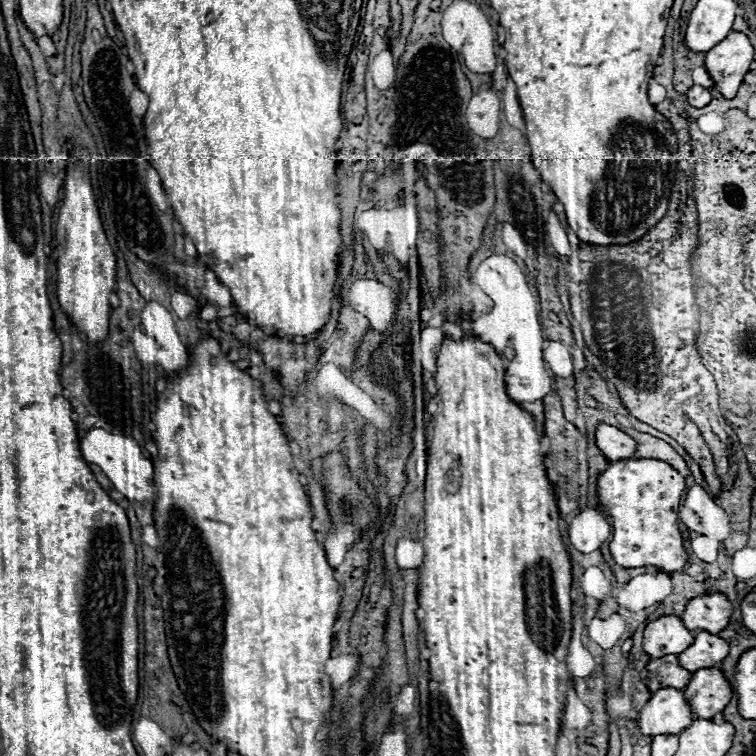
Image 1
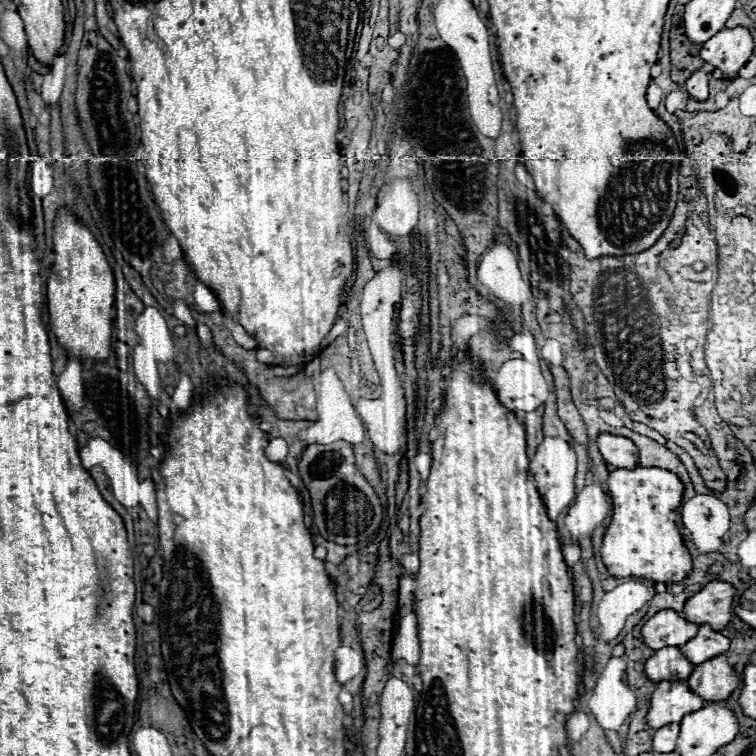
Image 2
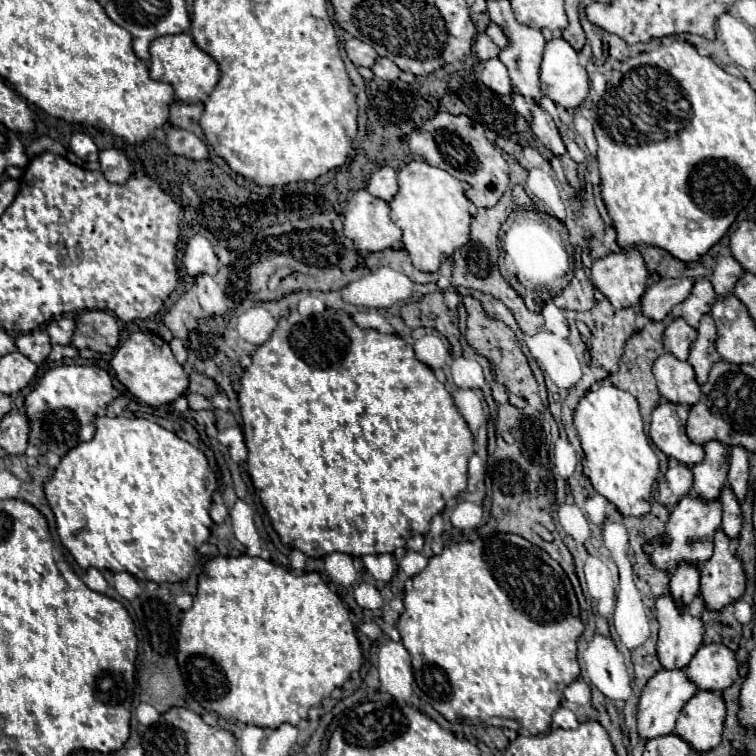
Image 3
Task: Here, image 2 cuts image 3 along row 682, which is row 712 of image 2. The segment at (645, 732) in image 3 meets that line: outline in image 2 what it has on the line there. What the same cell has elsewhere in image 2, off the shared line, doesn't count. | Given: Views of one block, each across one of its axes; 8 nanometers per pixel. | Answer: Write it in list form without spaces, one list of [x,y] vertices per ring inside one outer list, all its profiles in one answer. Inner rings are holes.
[[[660,682],[652,694],[646,722],[654,730],[668,724],[680,724],[684,716],[702,706],[704,702],[686,686],[686,682]]]

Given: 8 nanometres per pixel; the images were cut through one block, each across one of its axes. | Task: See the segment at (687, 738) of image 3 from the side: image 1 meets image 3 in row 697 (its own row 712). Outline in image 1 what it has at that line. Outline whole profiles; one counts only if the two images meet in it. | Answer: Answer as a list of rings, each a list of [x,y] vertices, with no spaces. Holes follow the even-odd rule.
[[[720,666],[702,668],[692,674],[684,696],[692,704],[692,718],[714,718],[730,702],[732,686]]]

